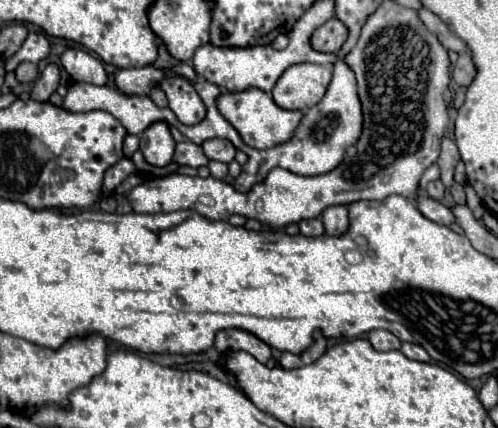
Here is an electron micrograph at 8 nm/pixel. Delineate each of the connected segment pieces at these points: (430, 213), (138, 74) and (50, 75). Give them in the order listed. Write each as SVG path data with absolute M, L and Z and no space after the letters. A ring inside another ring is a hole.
M419 197L417 201L417 209L431 221L439 223L439 225L453 225L455 223L455 217L453 217L453 211L449 207L445 207L443 203L431 199L431 197Z
M153 65L139 69L119 69L115 73L115 85L123 93L131 93L131 95L149 95L149 91L157 87L163 79L165 79L165 71Z
M49 63L49 65L45 67L45 71L39 75L39 79L35 81L31 97L37 99L37 101L49 101L51 93L55 93L55 89L57 89L57 85L59 85L59 79L61 79L59 67L53 65L53 63Z

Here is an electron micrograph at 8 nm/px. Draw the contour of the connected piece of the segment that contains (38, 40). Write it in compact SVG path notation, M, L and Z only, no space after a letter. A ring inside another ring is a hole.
M29 33L25 43L21 45L21 49L5 61L5 70L6 72L15 71L19 63L23 63L23 61L39 63L49 55L50 50L50 43L44 34Z

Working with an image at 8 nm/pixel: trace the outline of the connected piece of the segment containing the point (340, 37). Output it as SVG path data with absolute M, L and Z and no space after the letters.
M329 19L311 35L311 47L323 53L337 53L347 39L347 27L339 19Z

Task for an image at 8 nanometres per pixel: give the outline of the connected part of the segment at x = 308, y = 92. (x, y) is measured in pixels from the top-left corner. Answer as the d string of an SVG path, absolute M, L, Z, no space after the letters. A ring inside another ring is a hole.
M317 63L291 65L273 87L273 101L281 109L307 111L317 105L331 81L331 67Z

